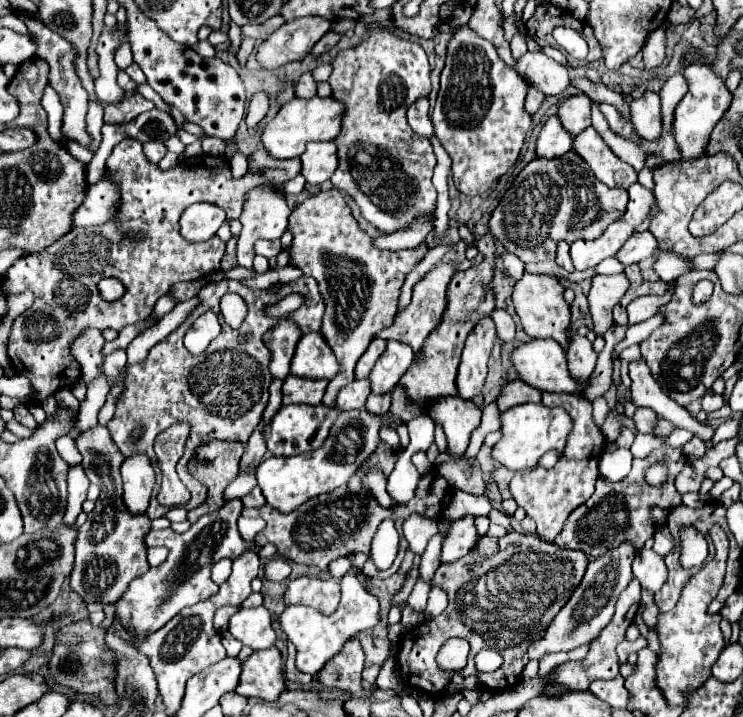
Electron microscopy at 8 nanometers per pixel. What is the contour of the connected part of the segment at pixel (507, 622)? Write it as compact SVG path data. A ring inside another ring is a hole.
M513 531L499 539L499 555L491 559L469 553L449 565L439 565L435 571L435 587L447 591L449 605L439 617L423 621L401 637L397 663L403 683L411 689L421 689L425 695L441 697L451 673L439 675L435 655L447 639L461 637L471 643L471 663L473 657L487 647L497 649L503 657L503 665L497 671L479 675L481 685L491 691L503 691L517 685L521 681L521 671L529 661L527 647L541 639L549 621L559 613L565 601L569 601L583 579L587 563L589 561L581 551L561 549L535 535ZM465 593L469 593L469 605Z

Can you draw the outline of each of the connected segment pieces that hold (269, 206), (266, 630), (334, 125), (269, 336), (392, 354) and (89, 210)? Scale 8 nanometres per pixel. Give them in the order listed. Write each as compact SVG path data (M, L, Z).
M261 185L253 189L247 197L241 223L243 231L237 241L237 263L245 269L253 267L253 245L257 239L279 239L287 229L291 209L287 207L285 197L277 193L277 189L269 189L269 185Z
M261 605L255 609L239 609L229 619L229 633L239 639L243 645L251 647L253 651L267 649L275 643L275 631L271 627L271 615Z
M313 97L309 101L293 99L289 103L285 103L279 109L279 113L263 127L263 133L261 133L263 149L275 159L299 157L305 151L305 145L309 141L331 141L333 137L339 135L343 111L345 111L345 107L339 101L335 101L333 97L327 97L327 99Z
M281 319L273 329L263 335L263 343L273 353L269 371L277 379L285 379L289 375L289 365L295 353L295 345L301 339L301 329L295 321Z
M389 341L387 349L383 351L383 355L377 359L369 381L371 381L371 391L377 395L389 393L399 379L405 375L405 371L409 369L409 365L413 363L413 349L409 349L409 345L403 345L399 341Z
M101 175L101 179L87 189L85 201L73 213L73 227L91 227L113 219L117 197L117 185L111 183L105 175Z

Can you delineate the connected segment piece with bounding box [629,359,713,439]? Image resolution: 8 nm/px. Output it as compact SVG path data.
M635 361L629 365L629 377L631 377L631 397L637 407L651 407L657 415L663 415L677 428L687 429L701 439L711 439L713 429L698 423L688 411L679 407L673 399L665 395L665 391L659 387L659 383L651 377L649 367L645 361Z

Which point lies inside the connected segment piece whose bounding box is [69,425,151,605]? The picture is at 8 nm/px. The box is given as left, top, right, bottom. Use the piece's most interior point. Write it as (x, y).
(110, 551)

